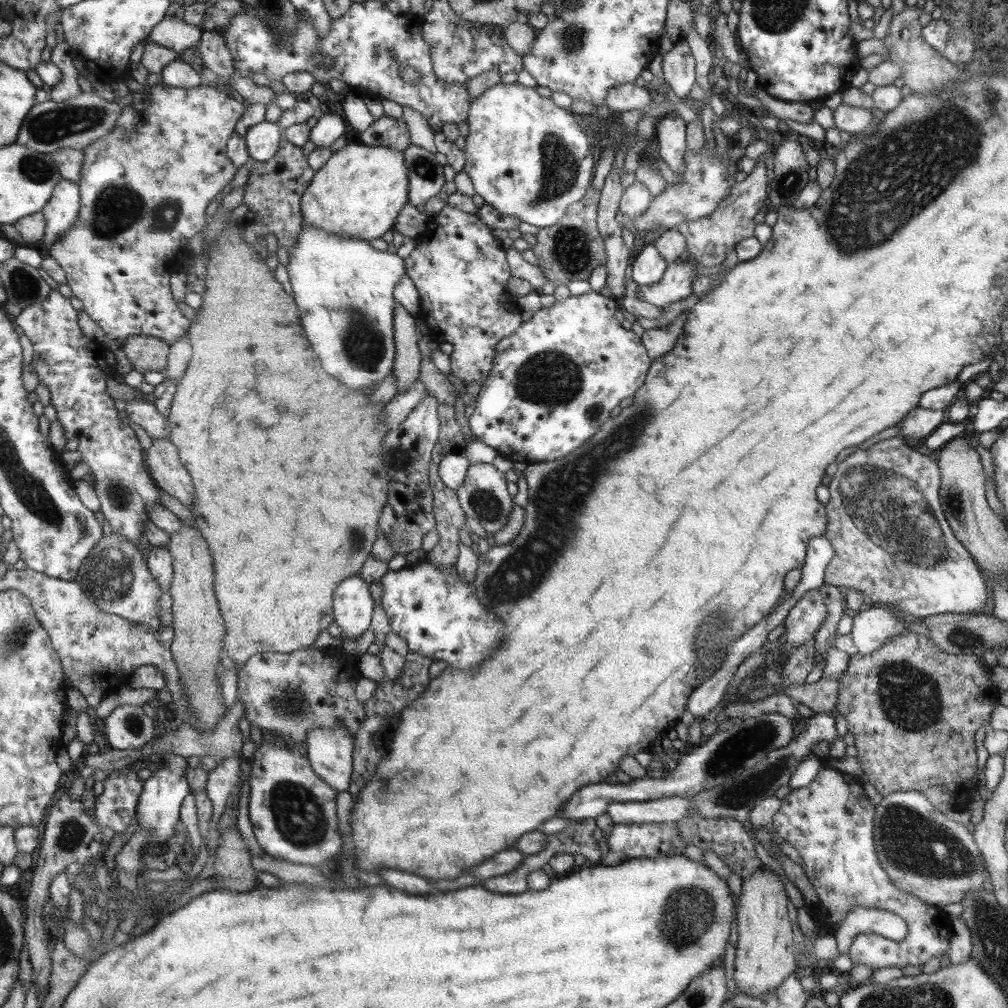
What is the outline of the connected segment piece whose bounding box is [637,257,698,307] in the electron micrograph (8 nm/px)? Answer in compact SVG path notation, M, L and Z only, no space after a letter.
M691 257L670 263L657 283L638 285L637 297L642 302L660 307L685 299L692 294L692 282L698 278L692 268L695 263L698 264Z

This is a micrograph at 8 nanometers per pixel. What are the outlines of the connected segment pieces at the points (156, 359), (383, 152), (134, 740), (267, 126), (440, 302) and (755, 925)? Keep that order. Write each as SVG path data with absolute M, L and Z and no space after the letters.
M132 335L124 339L122 345L133 369L144 374L150 371L163 371L166 366L166 356L171 348L167 342L146 335Z
M357 140L348 142L345 147L332 153L326 164L316 170L313 181L302 194L303 226L320 228L336 236L361 238L371 241L384 236L384 230L391 230L399 210L406 204L409 196L409 168L404 152L387 146L360 144Z
M125 704L105 719L105 734L113 749L139 749L157 737L157 727L141 706Z
M264 121L250 127L244 140L249 155L258 162L266 162L277 154L281 148L284 131L277 123Z
M446 203L442 210L431 216L426 230L417 238L415 249L405 258L407 274L413 280L421 299L420 315L429 326L430 335L437 343L450 342L453 351L451 374L466 383L485 380L492 372L493 362L497 356L497 344L513 334L525 323L522 312L514 312L506 304L509 262L506 252L499 240L494 240L492 229L484 224L476 214L462 212Z
M766 866L750 878L744 878L738 907L738 942L735 957L734 980L737 992L748 997L760 997L778 989L789 976L796 973L792 926L788 918L788 898L784 886L776 874L770 874Z

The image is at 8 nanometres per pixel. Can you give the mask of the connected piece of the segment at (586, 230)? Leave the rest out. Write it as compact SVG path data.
M590 188L589 194L580 202L574 203L554 226L539 230L537 243L532 247L539 257L539 268L548 282L557 285L567 284L571 280L586 280L596 270L608 262L605 251L605 239L598 234L597 210L600 206L601 190Z

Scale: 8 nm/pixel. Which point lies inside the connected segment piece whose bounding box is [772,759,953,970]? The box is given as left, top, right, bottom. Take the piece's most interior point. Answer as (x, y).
(830, 822)

